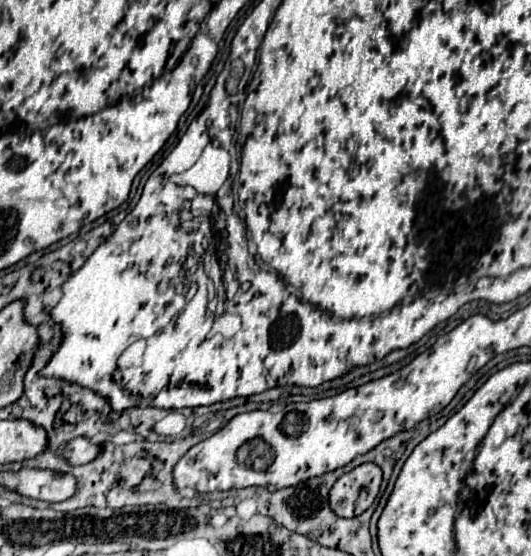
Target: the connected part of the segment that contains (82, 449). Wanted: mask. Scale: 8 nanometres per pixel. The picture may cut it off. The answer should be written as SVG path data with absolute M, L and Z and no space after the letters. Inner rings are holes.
M74 438L66 448L64 458L74 466L88 464L102 452L102 444L92 444L90 438Z

